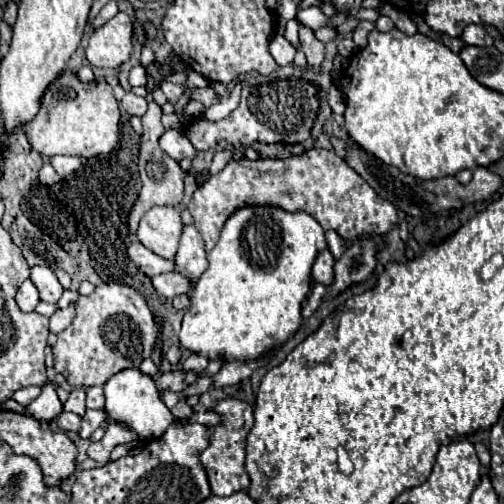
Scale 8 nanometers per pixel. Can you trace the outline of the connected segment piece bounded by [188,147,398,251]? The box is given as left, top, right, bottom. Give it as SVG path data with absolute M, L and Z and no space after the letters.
M320 147L306 151L302 157L282 161L250 161L242 157L230 161L220 173L206 179L206 183L194 191L188 205L194 225L206 241L206 251L212 251L224 221L240 205L276 205L286 211L304 209L322 225L324 231L334 229L344 239L354 239L360 233L384 235L398 221L396 207L390 201L382 199L342 157Z

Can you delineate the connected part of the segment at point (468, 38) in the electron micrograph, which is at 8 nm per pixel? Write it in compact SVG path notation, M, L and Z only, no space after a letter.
M468 25L462 33L462 39L466 45L476 45L476 47L494 45L494 37L482 25Z

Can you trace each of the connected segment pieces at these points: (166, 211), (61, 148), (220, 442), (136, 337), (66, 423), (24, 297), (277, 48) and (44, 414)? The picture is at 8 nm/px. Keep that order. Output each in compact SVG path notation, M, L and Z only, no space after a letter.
M152 207L142 219L136 231L138 241L164 259L174 259L180 233L182 219L176 207Z
M64 71L58 81L48 87L40 113L34 117L32 125L24 125L30 145L46 155L72 155L72 157L96 157L110 153L120 143L120 105L112 95L112 87L106 81L82 83L70 71Z
M224 399L214 405L214 409L222 415L224 423L218 427L212 427L212 441L208 449L200 455L200 461L204 461L204 467L208 469L208 479L212 485L212 493L226 497L236 491L246 491L250 487L250 477L244 469L246 461L246 437L250 429L254 427L254 415L252 415L252 405L240 399Z
M102 283L94 293L80 297L72 325L58 333L58 341L52 347L54 369L74 387L104 385L118 371L138 367L150 357L156 337L158 329L146 299L130 285Z
M64 411L64 413L60 415L58 423L60 423L60 429L78 433L78 431L80 431L80 423L82 423L82 417L76 415L76 413L66 413L66 411Z
M24 281L24 285L18 289L16 293L16 303L22 311L34 311L36 305L40 303L40 295L38 295L38 289L32 285L32 281Z
M276 35L270 39L270 45L268 45L268 51L270 55L274 57L274 61L278 65L288 65L292 63L292 57L295 56L295 48L285 39L284 36Z
M46 383L42 387L42 393L40 397L36 397L28 407L26 407L26 413L36 417L36 419L42 419L42 421L52 421L58 413L62 411L62 403L56 395L56 387L54 383Z

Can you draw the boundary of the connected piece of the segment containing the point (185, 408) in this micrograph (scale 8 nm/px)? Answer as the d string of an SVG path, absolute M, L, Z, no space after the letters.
M182 397L182 399L178 401L178 405L172 407L172 415L174 415L176 419L188 419L188 417L194 415L194 409L186 403L186 397Z

